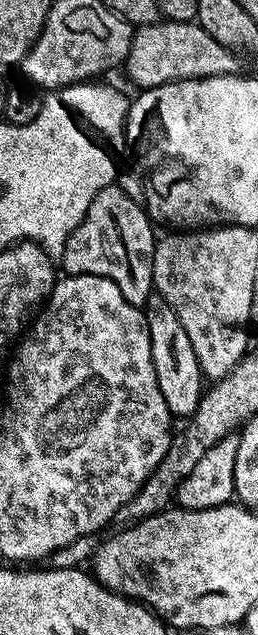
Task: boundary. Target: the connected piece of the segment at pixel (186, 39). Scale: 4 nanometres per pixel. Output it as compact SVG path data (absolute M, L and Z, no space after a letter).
M163 19L156 24L143 24L134 28L132 46L128 50L124 61L126 76L135 84L135 89L145 90L155 88L161 84L170 84L173 80L195 80L205 76L232 76L239 71L239 53L230 51L229 48L220 46L208 30L204 30L197 22L187 22L185 20Z

